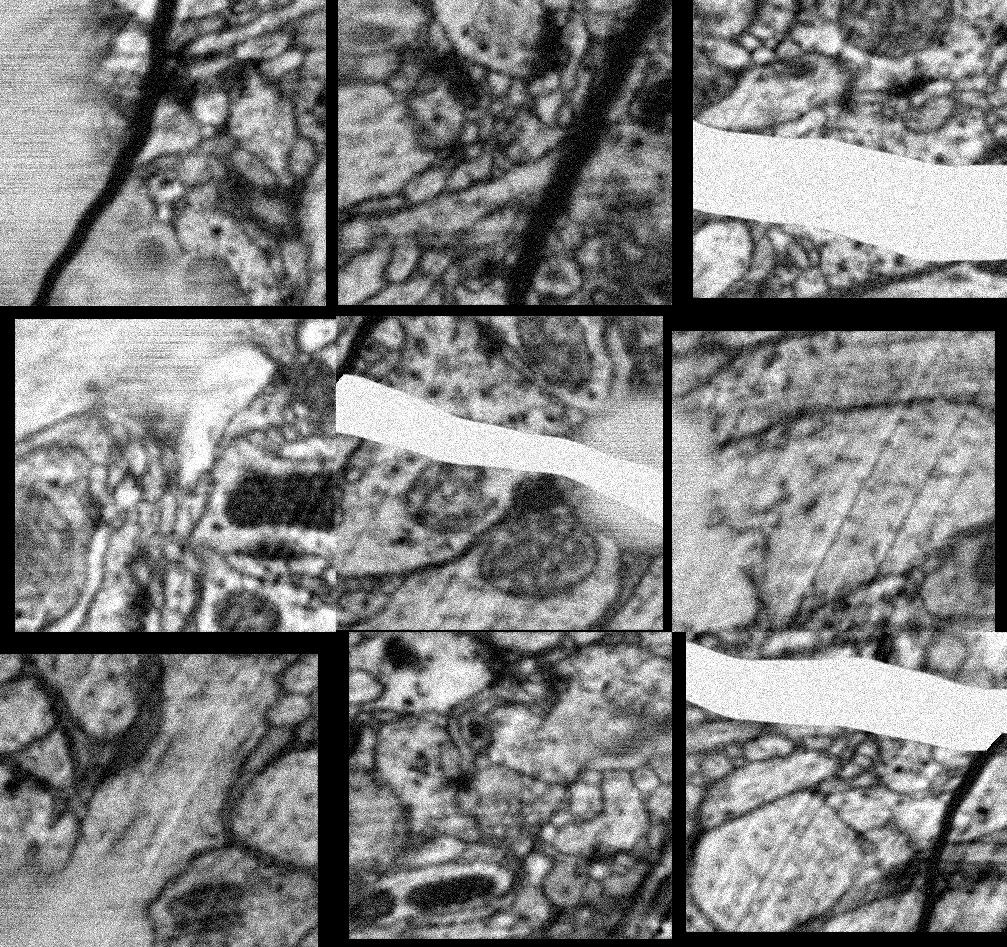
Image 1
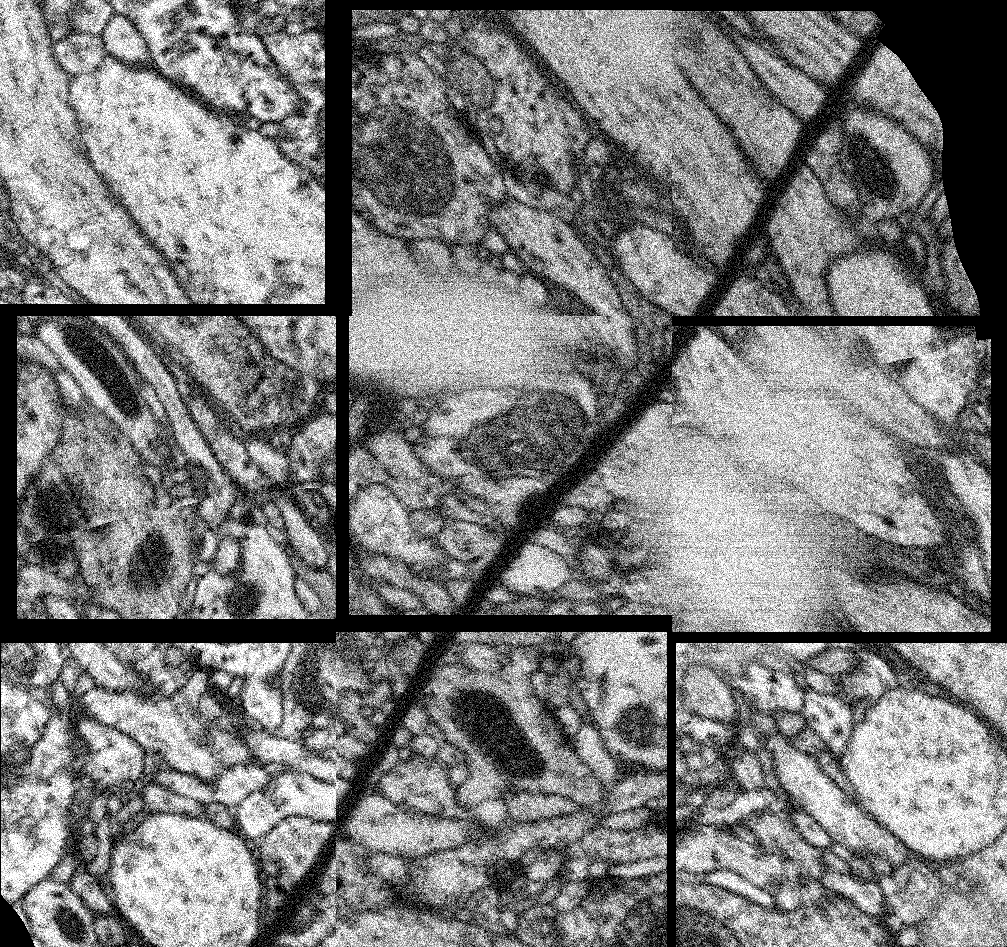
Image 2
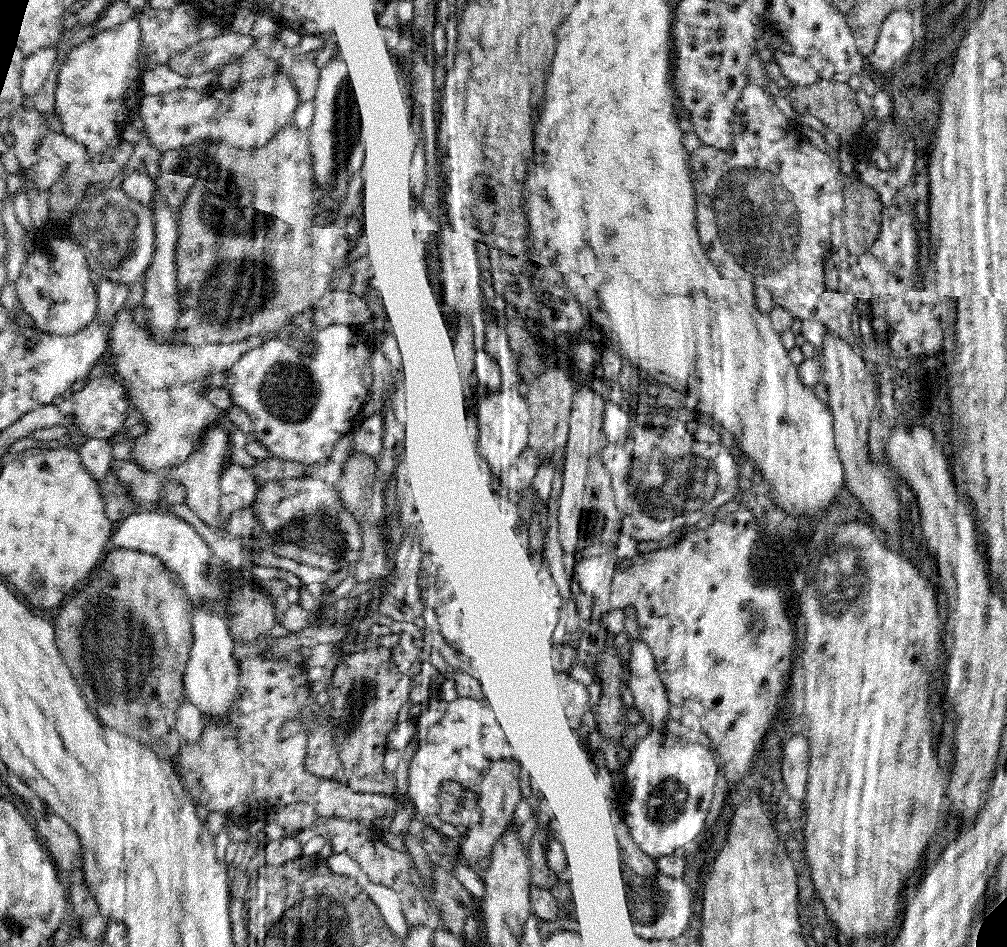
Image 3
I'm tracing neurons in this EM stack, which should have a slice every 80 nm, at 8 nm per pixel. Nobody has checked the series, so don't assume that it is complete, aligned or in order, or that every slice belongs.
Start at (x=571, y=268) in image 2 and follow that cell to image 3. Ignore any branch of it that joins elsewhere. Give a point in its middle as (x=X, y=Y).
(x=844, y=370)

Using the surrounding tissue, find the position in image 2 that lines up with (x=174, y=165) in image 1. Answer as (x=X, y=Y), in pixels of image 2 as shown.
(x=417, y=507)

